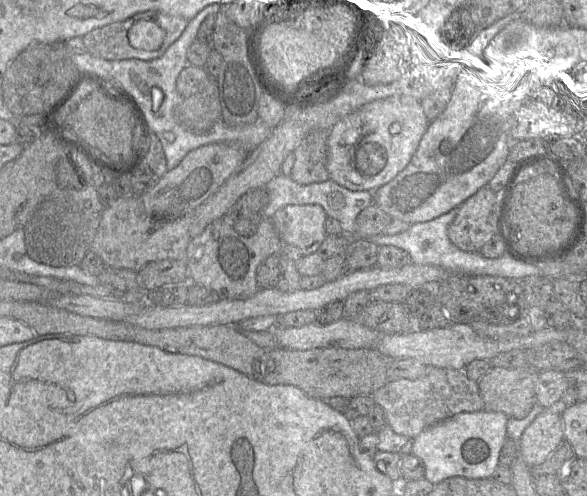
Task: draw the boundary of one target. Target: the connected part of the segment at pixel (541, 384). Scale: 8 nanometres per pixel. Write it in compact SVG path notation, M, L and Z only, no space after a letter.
M547 370L536 373L537 404L543 408L557 407L567 389L567 374Z

